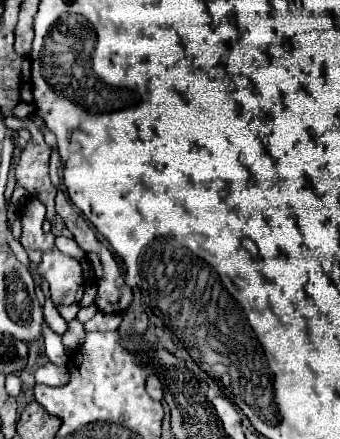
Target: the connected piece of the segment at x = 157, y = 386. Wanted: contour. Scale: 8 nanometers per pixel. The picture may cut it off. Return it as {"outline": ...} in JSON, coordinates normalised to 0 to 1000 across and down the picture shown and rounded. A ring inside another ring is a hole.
{"outline":[[[441,856],[435,870],[429,870],[429,888],[435,897],[453,907],[453,911],[476,911],[482,907],[482,893],[476,893],[476,875],[459,856]]]}

